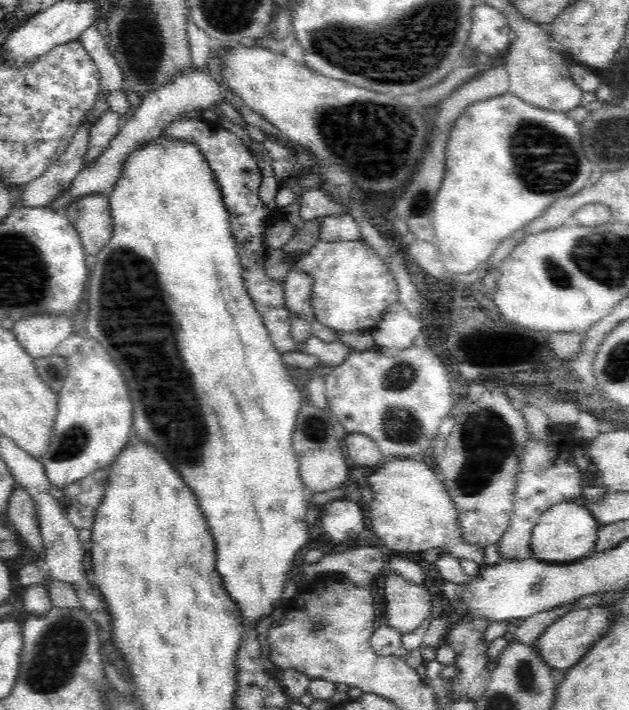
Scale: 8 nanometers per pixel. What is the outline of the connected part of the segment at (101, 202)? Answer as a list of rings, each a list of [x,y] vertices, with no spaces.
[[[91,194],[81,196],[64,208],[88,256],[96,256],[112,238],[113,222],[109,202],[109,195]]]

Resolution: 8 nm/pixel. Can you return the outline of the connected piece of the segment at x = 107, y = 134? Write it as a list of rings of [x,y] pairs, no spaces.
[[[106,110],[100,120],[93,125],[89,132],[89,143],[87,146],[86,154],[84,155],[85,165],[90,165],[93,161],[97,160],[97,156],[100,156],[101,152],[108,148],[108,145],[114,137],[119,133],[121,129],[122,115],[118,115],[115,112]]]

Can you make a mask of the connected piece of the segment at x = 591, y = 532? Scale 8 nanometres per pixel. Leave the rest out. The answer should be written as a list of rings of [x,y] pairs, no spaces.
[[[578,502],[556,504],[540,515],[535,528],[532,529],[531,556],[558,565],[575,563],[592,552],[601,526],[588,508]]]

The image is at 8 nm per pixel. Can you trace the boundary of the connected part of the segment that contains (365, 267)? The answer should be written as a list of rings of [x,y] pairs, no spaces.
[[[362,238],[348,242],[324,242],[323,240],[318,240],[309,252],[301,256],[296,262],[291,262],[291,269],[298,269],[298,271],[312,276],[311,303],[315,318],[319,323],[336,333],[374,328],[375,324],[382,318],[386,308],[399,300],[398,285],[392,270],[387,267],[387,264]]]

